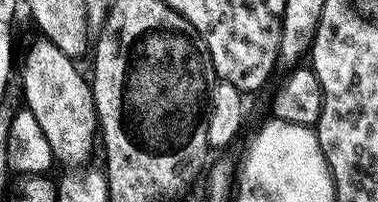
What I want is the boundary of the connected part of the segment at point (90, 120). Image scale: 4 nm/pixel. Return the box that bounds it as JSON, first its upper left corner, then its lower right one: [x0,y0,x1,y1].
[22,39,99,168]

